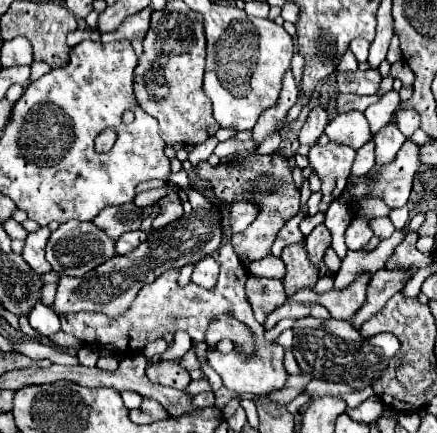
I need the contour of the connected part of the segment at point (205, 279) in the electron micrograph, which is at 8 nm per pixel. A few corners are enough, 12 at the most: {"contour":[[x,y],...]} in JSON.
{"contour":[[205,257],[195,265],[191,281],[211,291],[219,263]]}

